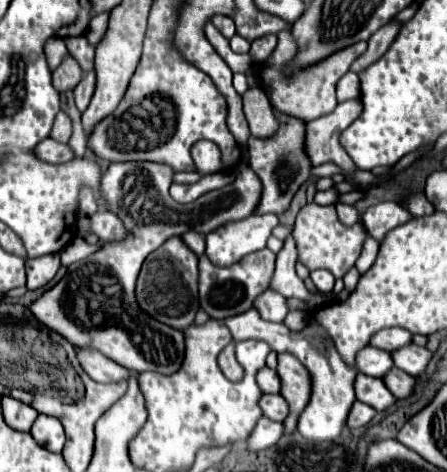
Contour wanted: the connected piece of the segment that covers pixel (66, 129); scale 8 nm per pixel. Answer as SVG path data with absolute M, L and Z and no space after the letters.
M57 113L57 119L53 123L53 129L51 129L51 137L57 139L57 141L69 141L73 133L73 121L67 113Z

